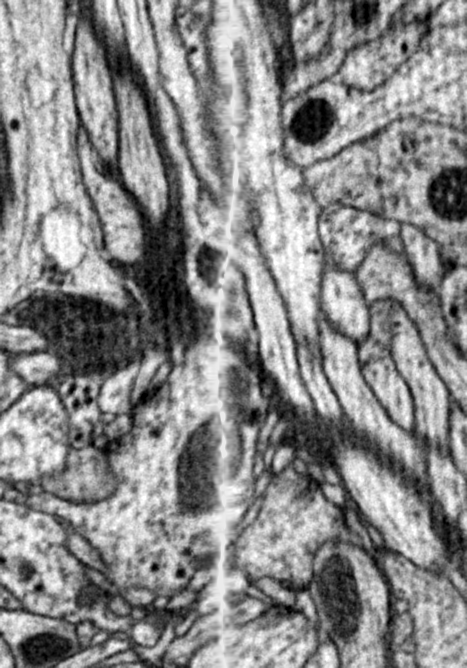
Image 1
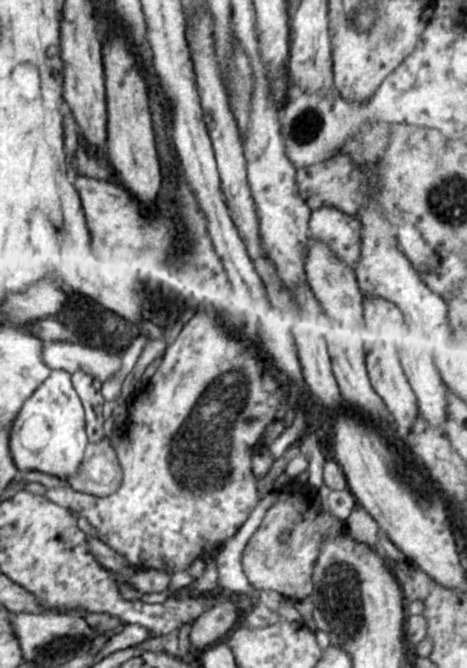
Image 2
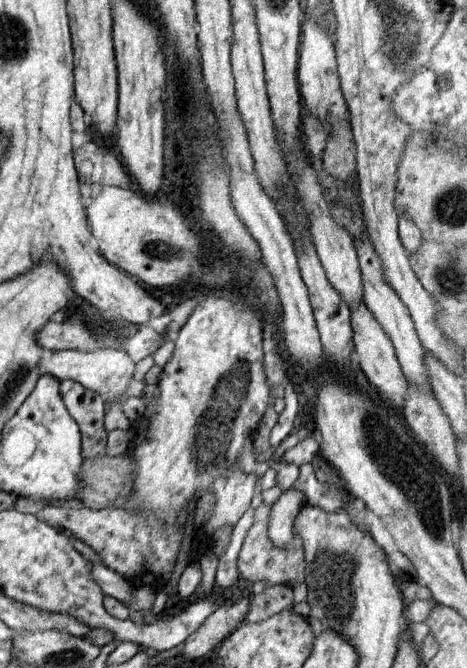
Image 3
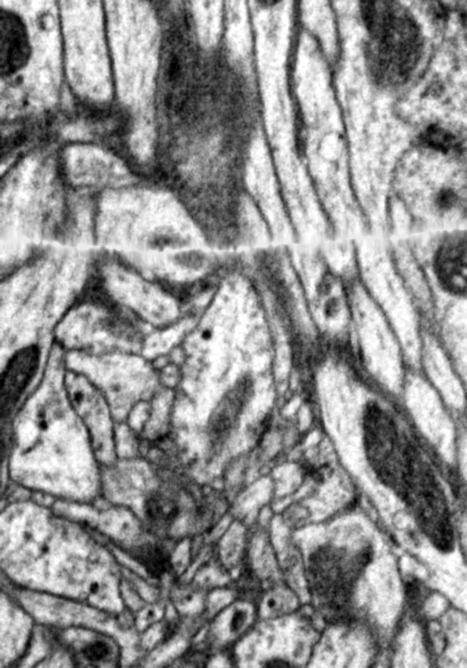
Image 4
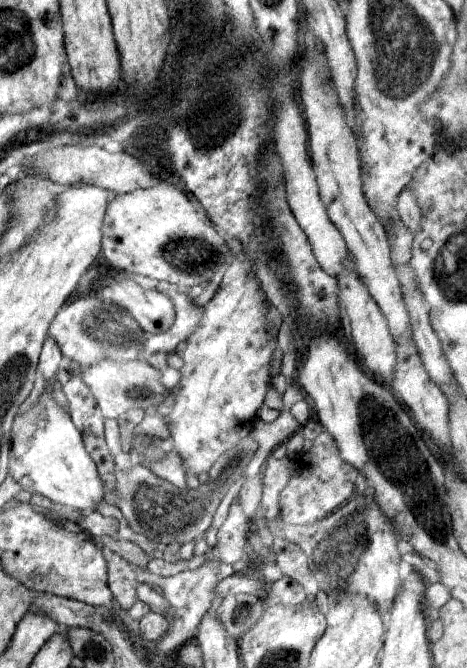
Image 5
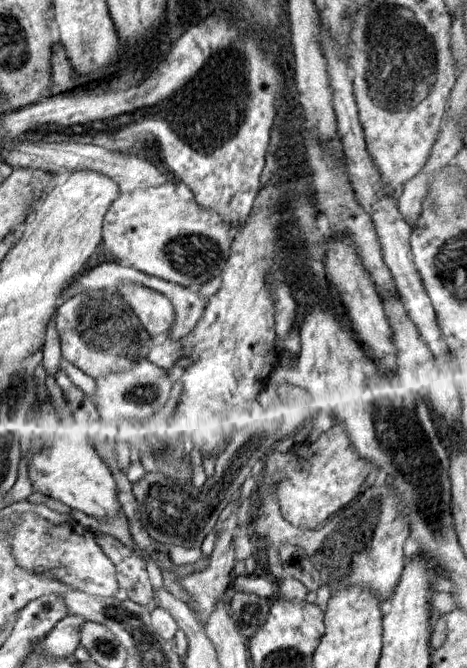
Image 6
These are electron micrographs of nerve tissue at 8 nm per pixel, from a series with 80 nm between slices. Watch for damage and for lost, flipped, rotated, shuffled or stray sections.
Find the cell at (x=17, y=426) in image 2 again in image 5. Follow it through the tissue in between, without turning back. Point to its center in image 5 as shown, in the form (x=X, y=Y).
(x=47, y=455)

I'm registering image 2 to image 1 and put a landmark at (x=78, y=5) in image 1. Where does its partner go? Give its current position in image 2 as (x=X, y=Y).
(x=69, y=0)

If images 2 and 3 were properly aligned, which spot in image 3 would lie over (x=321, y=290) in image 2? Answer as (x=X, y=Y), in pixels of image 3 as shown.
(x=333, y=282)

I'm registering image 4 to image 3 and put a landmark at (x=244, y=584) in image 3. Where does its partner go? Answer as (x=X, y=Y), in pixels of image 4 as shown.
(x=249, y=587)

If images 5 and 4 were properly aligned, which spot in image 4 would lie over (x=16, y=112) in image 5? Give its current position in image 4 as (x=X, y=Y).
(x=13, y=113)

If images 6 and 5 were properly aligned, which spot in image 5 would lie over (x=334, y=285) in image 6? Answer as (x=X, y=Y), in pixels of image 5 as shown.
(x=341, y=287)

